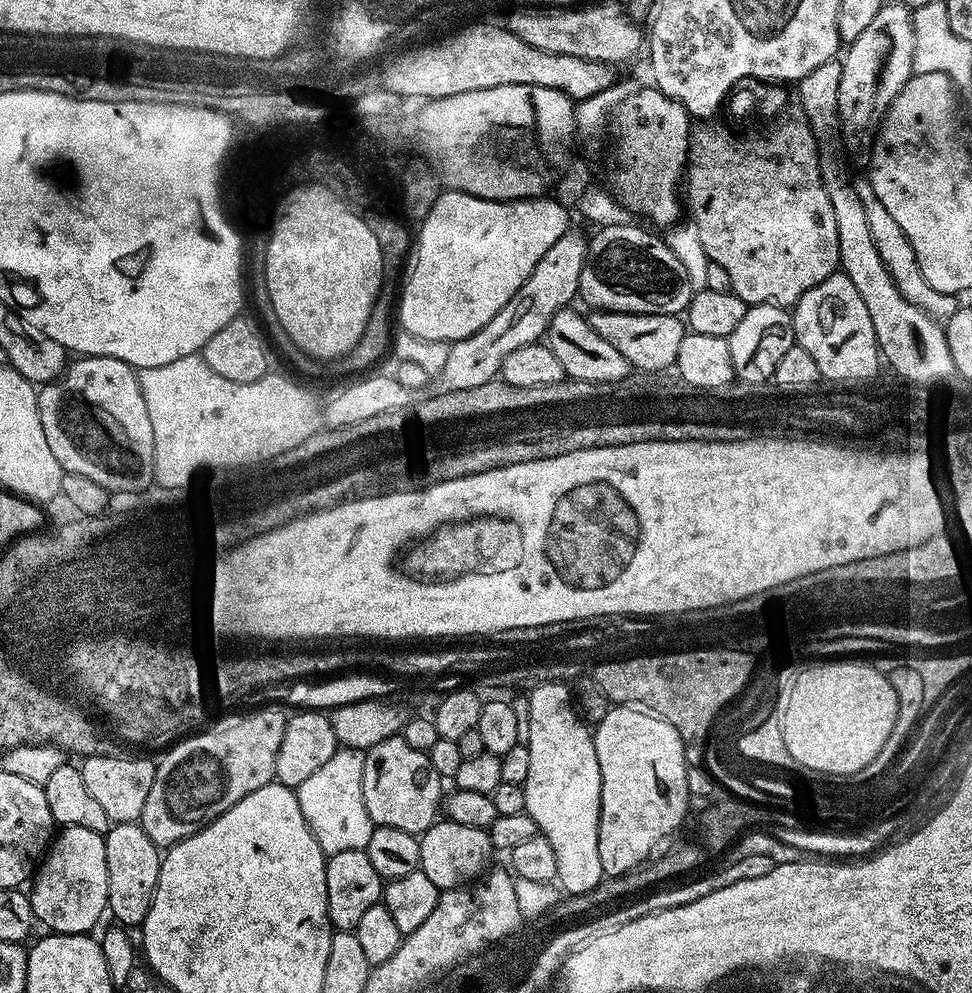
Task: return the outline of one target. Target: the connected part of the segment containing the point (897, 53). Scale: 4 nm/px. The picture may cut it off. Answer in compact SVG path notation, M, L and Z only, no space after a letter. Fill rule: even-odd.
M884 2L870 26L847 45L840 65L842 82L838 86L840 123L849 137L860 140L881 131L892 104L898 94L913 79L912 59L914 58L913 9L902 2ZM848 50L848 53L846 53Z

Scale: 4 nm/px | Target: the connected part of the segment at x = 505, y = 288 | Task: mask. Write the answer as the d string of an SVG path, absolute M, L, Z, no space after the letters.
M444 190L442 192L438 202L427 211L428 217L421 222L420 237L417 240L415 237L414 240L414 259L411 261L411 264L413 263L412 273L409 274L408 281L404 284L404 293L401 291L398 296L399 327L401 324L404 327L401 329L407 335L416 336L419 340L451 342L461 340L478 330L482 330L482 326L486 326L486 322L490 322L490 318L494 318L494 314L498 314L498 310L502 310L502 306L506 306L506 302L510 302L510 298L514 298L514 294L518 294L522 282L526 282L526 278L530 278L534 266L538 266L538 262L542 262L542 254L546 254L546 250L550 250L550 246L554 246L554 242L558 242L558 238L562 238L562 234L569 231L570 228L567 210L558 201L547 200L549 197L544 194L526 200L487 200L463 190L451 191Z

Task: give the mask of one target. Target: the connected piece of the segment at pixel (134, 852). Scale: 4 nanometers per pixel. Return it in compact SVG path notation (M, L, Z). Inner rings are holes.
M113 823L108 831L103 833L106 848L106 873L107 885L109 887L107 911L112 914L117 925L129 930L135 929L134 926L143 925L146 914L152 905L154 890L158 886L158 874L160 873L160 862L162 859L161 849L157 848L150 838L146 838L146 830L140 828L139 823L130 824Z

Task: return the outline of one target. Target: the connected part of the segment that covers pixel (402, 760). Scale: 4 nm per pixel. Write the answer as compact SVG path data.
M403 735L386 738L364 752L362 802L366 802L366 814L370 814L373 825L422 834L438 819L436 810L442 806L440 784L442 778L434 770L428 753L414 750Z

